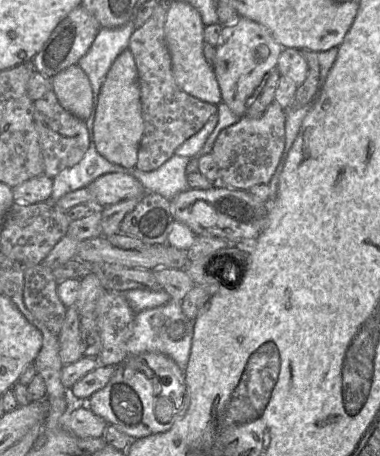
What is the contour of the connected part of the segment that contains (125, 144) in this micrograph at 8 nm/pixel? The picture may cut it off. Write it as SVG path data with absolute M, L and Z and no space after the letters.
M127 48L114 60L101 86L93 124L93 140L102 157L131 169L136 166L143 132L138 72L133 55Z

